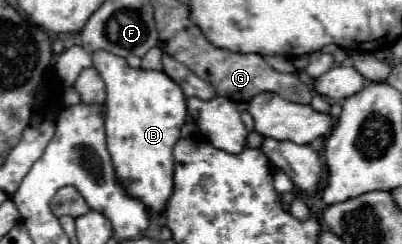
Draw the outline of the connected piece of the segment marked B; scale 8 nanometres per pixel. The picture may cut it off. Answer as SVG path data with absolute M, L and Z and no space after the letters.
M104 50L92 58L106 84L106 142L114 172L128 196L138 198L152 214L162 214L174 188L172 148L186 122L186 96L164 72L130 68L124 58Z

